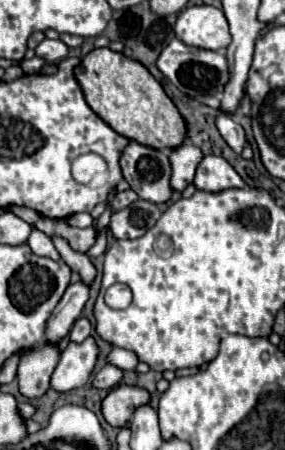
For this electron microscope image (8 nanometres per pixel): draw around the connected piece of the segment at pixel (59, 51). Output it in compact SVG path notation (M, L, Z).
M45 38L45 40L35 48L35 52L37 52L37 56L41 56L41 58L47 60L47 62L59 62L59 60L63 60L63 58L67 56L69 48L67 48L61 40L49 40L49 38Z

